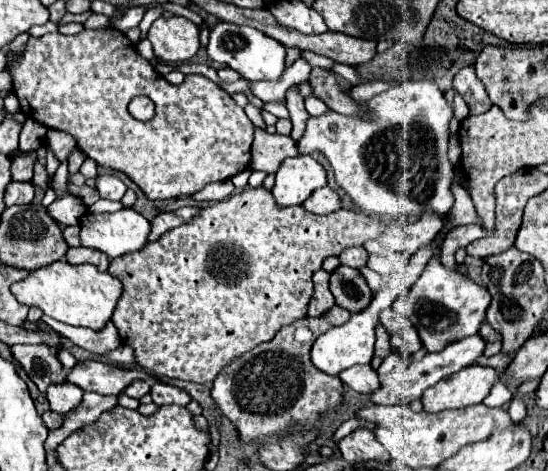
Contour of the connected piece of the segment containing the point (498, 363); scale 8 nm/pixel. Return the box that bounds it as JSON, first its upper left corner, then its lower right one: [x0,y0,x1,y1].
[476,351,512,373]

